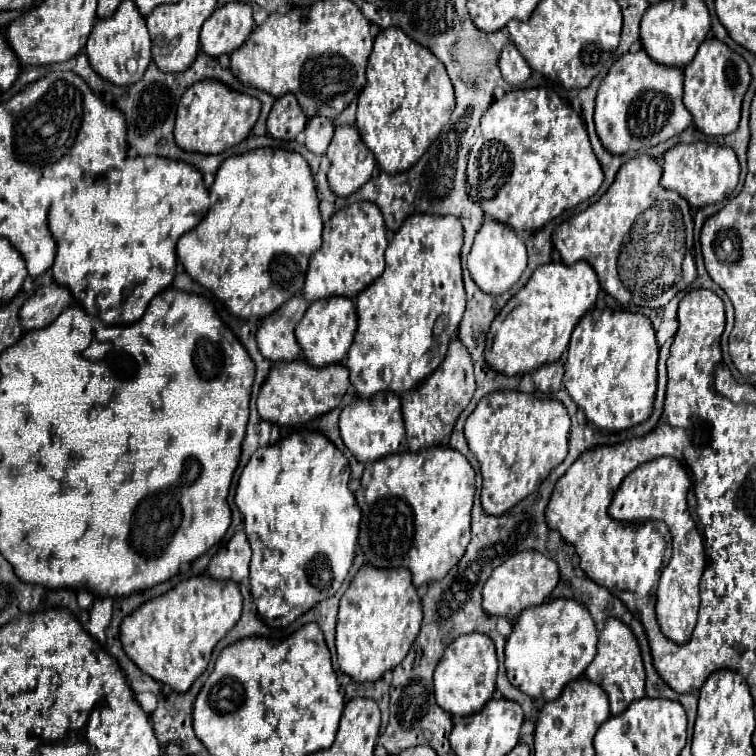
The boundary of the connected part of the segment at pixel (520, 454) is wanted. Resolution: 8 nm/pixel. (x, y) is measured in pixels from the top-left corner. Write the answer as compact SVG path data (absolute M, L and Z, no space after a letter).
M494 391L480 399L464 425L470 451L482 469L482 507L488 515L502 515L534 493L548 473L568 453L570 415L556 399L538 399L522 391Z

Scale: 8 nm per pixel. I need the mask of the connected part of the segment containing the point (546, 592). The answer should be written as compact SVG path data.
M522 551L494 569L482 591L482 607L488 615L506 615L508 619L516 619L522 609L546 601L558 585L558 579L560 575L556 561L548 559L540 551Z

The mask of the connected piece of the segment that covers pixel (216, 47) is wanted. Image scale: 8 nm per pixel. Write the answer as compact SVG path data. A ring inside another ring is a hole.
M226 3L218 7L202 25L200 45L208 55L236 51L254 29L252 7L248 3Z

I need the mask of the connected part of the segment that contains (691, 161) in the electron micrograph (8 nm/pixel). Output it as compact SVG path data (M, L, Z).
M678 143L664 153L664 173L660 185L664 189L680 193L692 207L704 207L710 203L720 203L730 197L738 185L740 163L730 147L716 143Z

